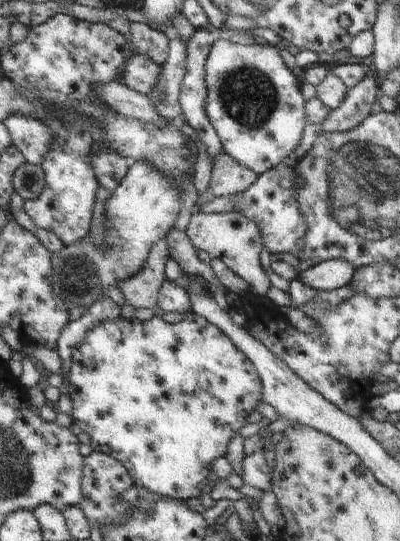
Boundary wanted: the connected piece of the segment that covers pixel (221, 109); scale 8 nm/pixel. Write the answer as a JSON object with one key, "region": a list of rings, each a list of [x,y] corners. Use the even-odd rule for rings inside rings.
{"region":[[[219,41],[212,49],[207,61],[208,97],[206,113],[219,139],[224,144],[224,151],[229,153],[237,163],[256,172],[259,176],[271,171],[289,159],[293,151],[301,145],[303,129],[308,125],[304,95],[301,95],[299,81],[295,73],[285,65],[276,46],[249,45],[241,46],[229,41]]]}

